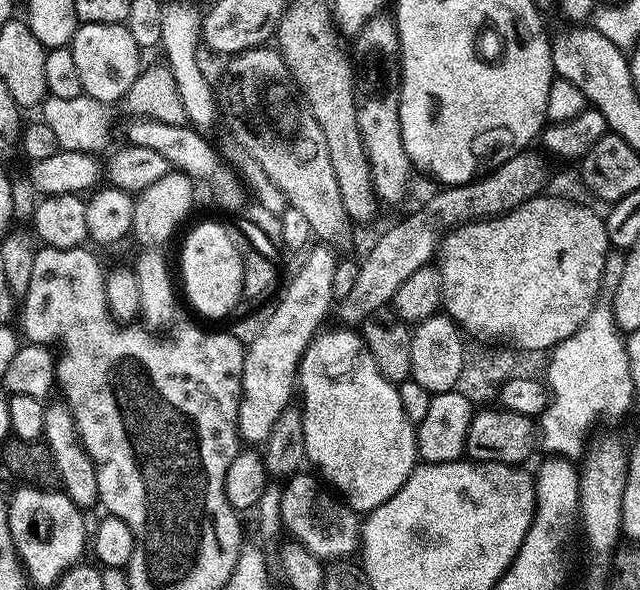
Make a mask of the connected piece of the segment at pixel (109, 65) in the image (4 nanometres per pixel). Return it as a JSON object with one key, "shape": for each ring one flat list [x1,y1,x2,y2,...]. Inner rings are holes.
{"shape":[[80,24,69,46,77,72,81,74,81,87,86,96,100,103,122,102,139,77,141,64,139,44,129,35,126,24]]}

